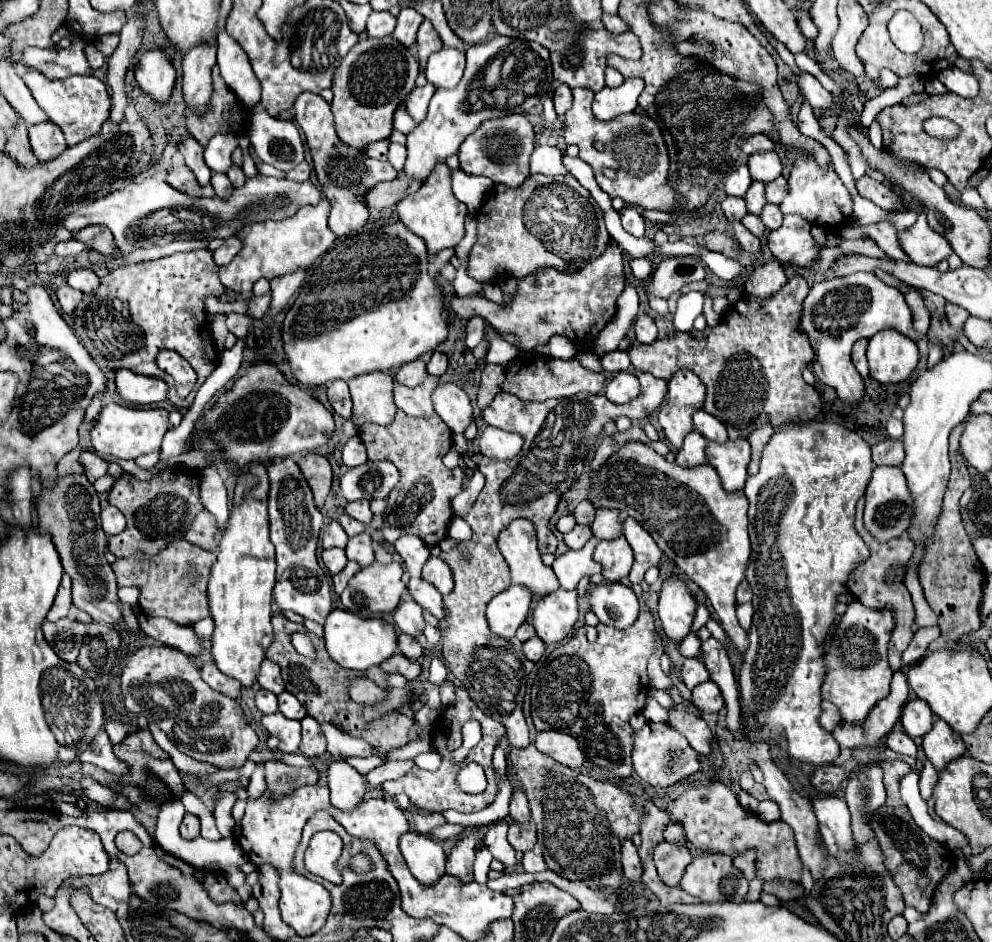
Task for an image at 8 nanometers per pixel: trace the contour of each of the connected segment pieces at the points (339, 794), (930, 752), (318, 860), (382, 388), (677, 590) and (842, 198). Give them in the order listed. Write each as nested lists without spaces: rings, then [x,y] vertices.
[[[334,760],[328,766],[328,788],[332,804],[340,810],[352,810],[366,792],[364,776],[346,760]]]
[[[936,718],[932,724],[932,730],[928,734],[924,734],[922,748],[924,748],[926,758],[934,764],[936,770],[942,770],[948,762],[952,762],[954,758],[958,758],[966,752],[962,736],[954,734],[950,730],[950,726],[946,726],[946,722],[942,722],[942,718]]]
[[[334,832],[314,834],[310,840],[310,846],[306,848],[306,854],[304,854],[306,870],[332,884],[340,884],[342,876],[334,868],[334,862],[338,860],[340,852],[342,852],[342,838],[338,834],[334,834]]]
[[[380,370],[348,380],[354,402],[352,422],[356,426],[362,426],[362,422],[390,426],[394,422],[396,404],[392,400],[392,384],[392,376]]]
[[[668,578],[660,590],[658,618],[670,642],[680,644],[688,634],[696,612],[696,600],[682,580]]]
[[[802,156],[794,162],[792,174],[788,178],[788,194],[782,200],[780,210],[784,214],[800,214],[818,226],[844,226],[852,216],[852,198],[834,168],[824,170],[812,158]]]

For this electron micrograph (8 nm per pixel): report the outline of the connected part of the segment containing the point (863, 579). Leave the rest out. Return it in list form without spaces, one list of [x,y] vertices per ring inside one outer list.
[[[862,496],[856,507],[855,529],[862,537],[866,545],[870,549],[870,558],[866,562],[862,562],[858,568],[854,568],[854,572],[848,578],[848,592],[862,604],[866,604],[868,608],[884,608],[884,606],[892,606],[892,610],[896,612],[896,632],[890,638],[890,646],[888,646],[888,658],[890,658],[890,666],[892,670],[900,670],[902,668],[902,652],[906,650],[906,646],[912,640],[912,622],[914,622],[914,606],[912,606],[912,598],[910,592],[904,586],[902,580],[902,570],[906,566],[906,562],[912,558],[916,544],[910,538],[898,538],[898,540],[890,540],[886,544],[878,544],[872,542],[872,538],[868,536],[868,532],[864,530],[863,512],[865,506],[865,497]]]

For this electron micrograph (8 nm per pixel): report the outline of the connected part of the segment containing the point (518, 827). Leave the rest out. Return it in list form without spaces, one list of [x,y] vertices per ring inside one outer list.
[[[510,820],[508,842],[514,846],[514,850],[520,850],[520,852],[534,848],[534,844],[536,844],[536,824],[532,820],[528,824],[518,824],[516,820]]]

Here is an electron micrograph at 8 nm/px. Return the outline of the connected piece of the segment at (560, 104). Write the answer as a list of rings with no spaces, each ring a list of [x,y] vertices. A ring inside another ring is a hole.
[[[560,84],[556,88],[556,94],[554,94],[554,108],[556,108],[556,114],[558,116],[564,116],[566,110],[570,110],[572,106],[572,90],[566,86],[566,84]]]

